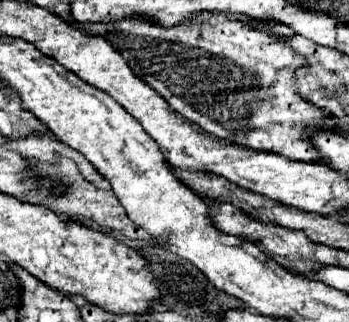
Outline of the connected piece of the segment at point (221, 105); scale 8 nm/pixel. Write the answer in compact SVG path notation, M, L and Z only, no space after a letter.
M127 16L117 22L115 32L105 34L105 40L125 58L137 78L167 100L171 110L195 122L203 132L233 142L251 128L259 130L259 136L249 144L255 150L277 152L301 162L319 158L301 132L311 124L329 128L331 120L297 94L293 68L305 60L281 40L227 16L197 16L197 20L173 28L149 24L141 16Z

